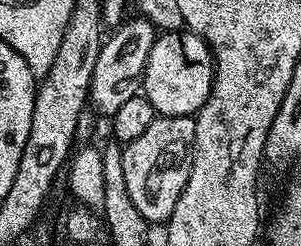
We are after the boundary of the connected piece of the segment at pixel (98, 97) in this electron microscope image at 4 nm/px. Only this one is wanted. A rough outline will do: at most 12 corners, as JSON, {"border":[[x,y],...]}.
{"border":[[126,19],[102,43],[88,103],[111,118],[138,95],[155,39]]}

